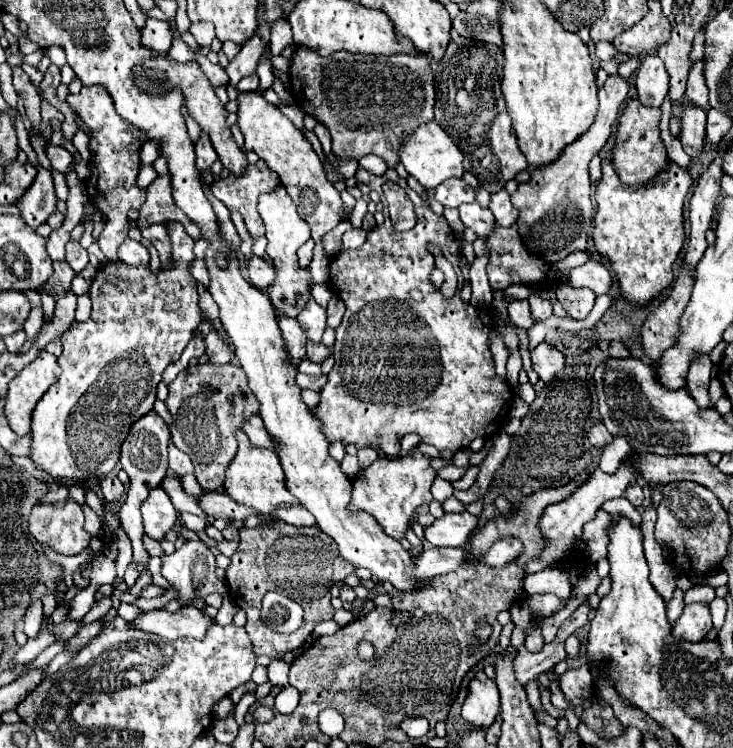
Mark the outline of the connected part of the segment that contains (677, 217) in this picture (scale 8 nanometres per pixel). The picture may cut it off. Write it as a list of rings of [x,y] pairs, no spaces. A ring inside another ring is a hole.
[[[602,160],[602,178],[596,186],[598,210],[594,216],[594,244],[604,260],[612,264],[622,296],[630,302],[646,304],[672,284],[672,266],[678,258],[686,232],[682,220],[684,198],[690,190],[690,174],[668,160],[664,172],[658,172],[650,182],[630,186],[620,180],[612,160]]]

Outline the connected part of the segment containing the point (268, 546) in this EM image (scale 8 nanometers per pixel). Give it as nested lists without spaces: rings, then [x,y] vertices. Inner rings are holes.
[[[276,524],[276,528],[264,528],[264,526],[258,526],[254,530],[240,530],[240,544],[238,544],[238,550],[232,554],[232,564],[228,566],[226,570],[226,584],[228,584],[228,594],[232,598],[232,602],[236,606],[240,606],[246,614],[248,614],[248,622],[246,622],[246,632],[254,644],[254,654],[256,656],[268,656],[272,660],[276,658],[282,658],[286,652],[292,652],[292,650],[298,650],[304,640],[312,634],[314,626],[324,622],[324,620],[330,620],[334,616],[334,608],[330,604],[330,588],[338,582],[338,580],[344,580],[348,574],[354,574],[356,568],[352,564],[348,564],[338,548],[336,548],[336,542],[330,538],[330,536],[324,536],[324,532],[320,532],[320,528],[316,526],[310,526],[310,528],[296,528],[296,526],[290,526],[290,524]],[[270,590],[276,590],[276,592],[282,592],[282,594],[290,594],[292,600],[300,602],[304,610],[304,624],[300,626],[298,632],[294,632],[292,636],[280,636],[276,632],[268,632],[268,628],[264,626],[264,622],[260,620],[260,610],[262,610],[262,596]]]

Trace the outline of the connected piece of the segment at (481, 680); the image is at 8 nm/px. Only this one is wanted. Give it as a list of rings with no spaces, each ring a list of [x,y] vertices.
[[[478,672],[468,684],[468,696],[462,706],[462,718],[474,726],[488,728],[500,712],[500,696],[494,680]]]

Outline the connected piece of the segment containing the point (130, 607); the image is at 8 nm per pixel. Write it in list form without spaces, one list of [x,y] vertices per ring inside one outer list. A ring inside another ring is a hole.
[[[121,603],[118,607],[118,615],[128,622],[134,621],[144,611],[138,606],[128,603]]]

